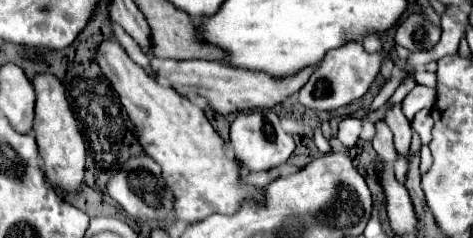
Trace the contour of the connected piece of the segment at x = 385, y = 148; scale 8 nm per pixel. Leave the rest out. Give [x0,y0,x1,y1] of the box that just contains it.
[373,121,397,163]

